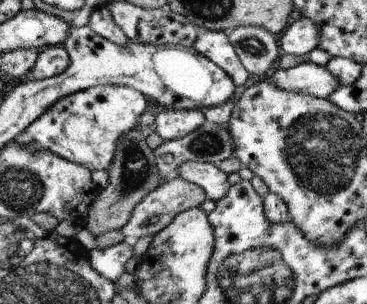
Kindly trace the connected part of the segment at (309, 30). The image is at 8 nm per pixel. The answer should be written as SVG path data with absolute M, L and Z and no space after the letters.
M302 17L292 23L280 39L280 48L285 53L304 55L320 45L320 27L308 17Z

